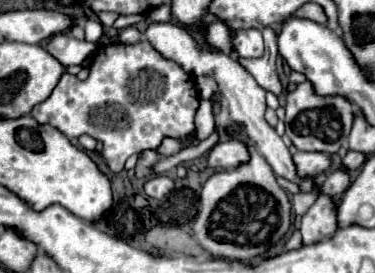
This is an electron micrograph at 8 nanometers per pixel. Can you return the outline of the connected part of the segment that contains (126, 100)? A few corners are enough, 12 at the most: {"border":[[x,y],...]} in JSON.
{"border":[[150,42],[100,48],[32,108],[120,172],[192,136],[198,92]]}

